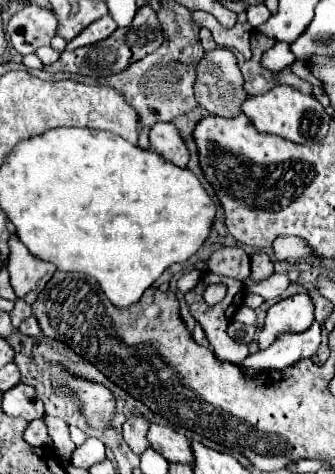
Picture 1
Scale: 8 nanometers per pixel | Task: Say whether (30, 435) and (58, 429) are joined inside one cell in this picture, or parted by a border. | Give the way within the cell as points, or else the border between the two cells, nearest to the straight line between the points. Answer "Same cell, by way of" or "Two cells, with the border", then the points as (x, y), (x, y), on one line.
Two cells, with the border (45, 416), (46, 425), (48, 426), (50, 437), (52, 438), (52, 448)

